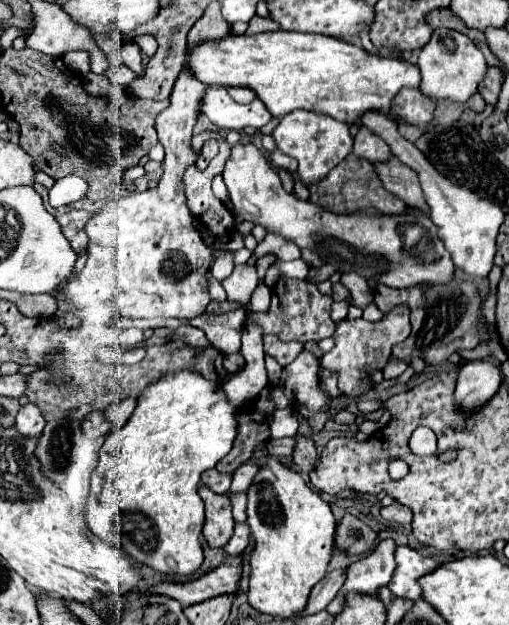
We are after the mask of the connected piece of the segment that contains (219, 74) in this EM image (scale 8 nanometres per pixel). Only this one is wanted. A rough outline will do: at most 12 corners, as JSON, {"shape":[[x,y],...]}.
{"shape":[[319,33],[201,41],[187,69],[273,117],[387,113],[419,69]]}

